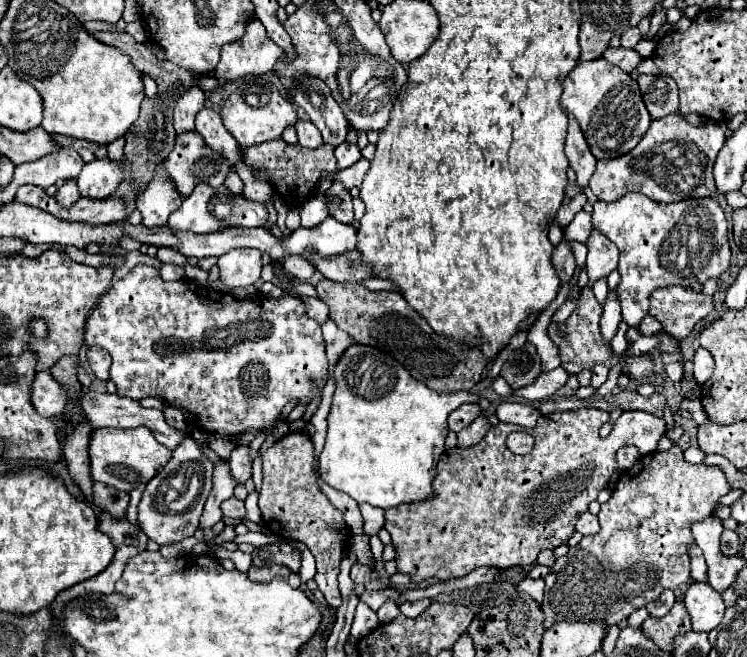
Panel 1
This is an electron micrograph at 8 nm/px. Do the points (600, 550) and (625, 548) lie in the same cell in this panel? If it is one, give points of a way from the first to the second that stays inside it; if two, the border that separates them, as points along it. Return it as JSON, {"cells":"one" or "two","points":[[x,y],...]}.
{"cells":"one","points":[[599,554]]}

